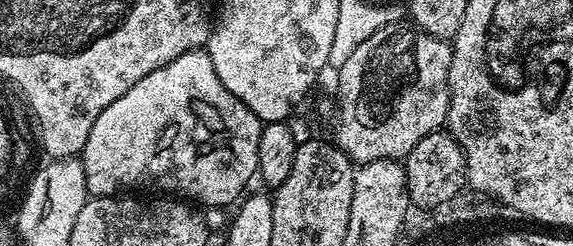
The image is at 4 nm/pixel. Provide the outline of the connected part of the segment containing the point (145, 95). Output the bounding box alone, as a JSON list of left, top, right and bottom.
[79,51,263,208]

